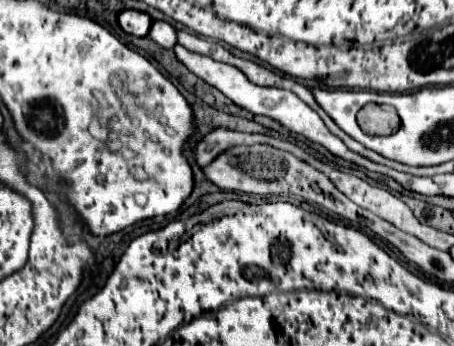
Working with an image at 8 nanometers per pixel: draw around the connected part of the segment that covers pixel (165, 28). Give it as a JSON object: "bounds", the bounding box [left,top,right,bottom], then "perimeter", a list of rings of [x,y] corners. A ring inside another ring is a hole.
{"bounds":[150,21,178,49],"perimeter":[[[154,21],[152,23],[152,29],[150,29],[150,39],[154,39],[160,47],[164,49],[172,49],[178,39],[176,39],[176,29],[166,23],[166,21]]]}

